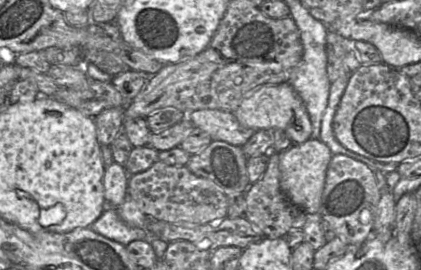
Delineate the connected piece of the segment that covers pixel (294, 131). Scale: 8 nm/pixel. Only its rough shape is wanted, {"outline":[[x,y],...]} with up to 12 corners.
{"outline":[[288,82],[259,87],[234,114],[255,131],[311,137],[303,101]]}

